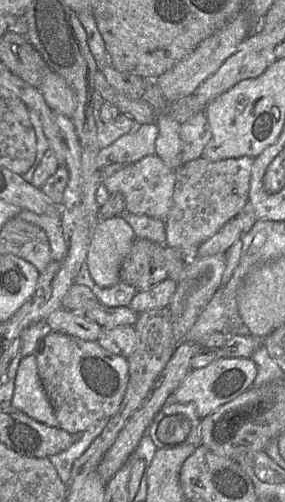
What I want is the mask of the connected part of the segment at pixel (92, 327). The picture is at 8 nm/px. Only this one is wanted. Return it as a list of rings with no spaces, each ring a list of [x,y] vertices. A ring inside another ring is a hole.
[[[60,308],[51,313],[45,323],[52,332],[66,334],[84,341],[97,342],[102,327],[94,321],[87,320],[81,312],[71,312]]]

